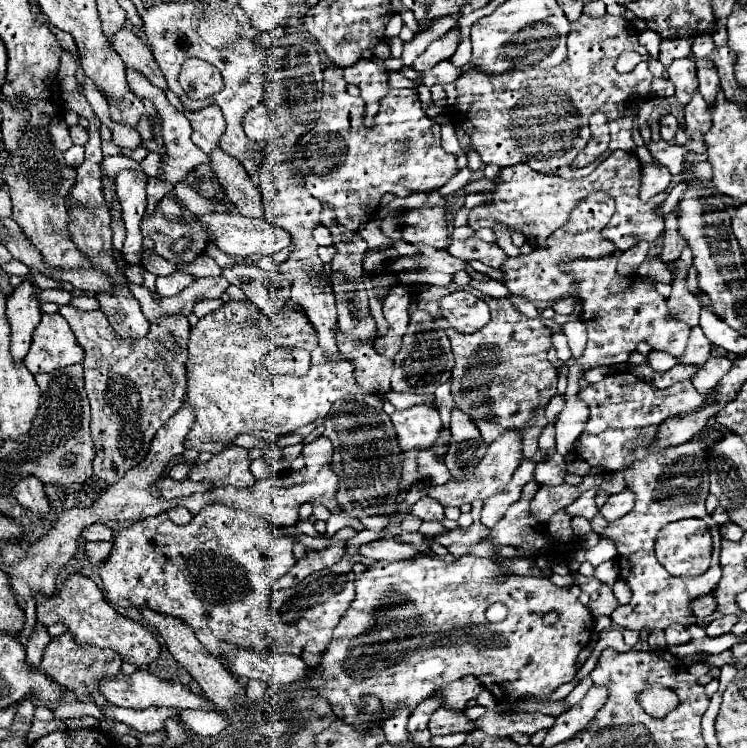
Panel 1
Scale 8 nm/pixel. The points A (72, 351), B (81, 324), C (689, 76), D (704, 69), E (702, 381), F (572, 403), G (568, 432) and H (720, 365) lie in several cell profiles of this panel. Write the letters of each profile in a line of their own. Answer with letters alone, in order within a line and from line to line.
A
B
C
D
E H
F G

